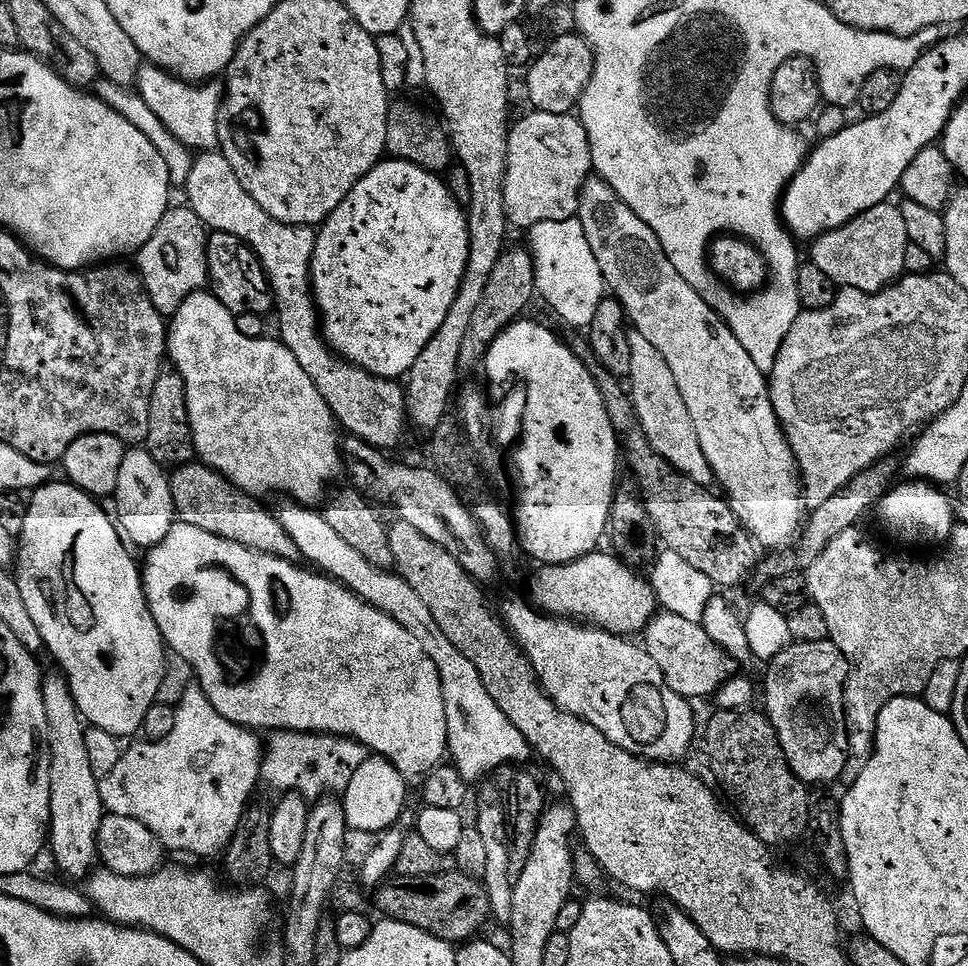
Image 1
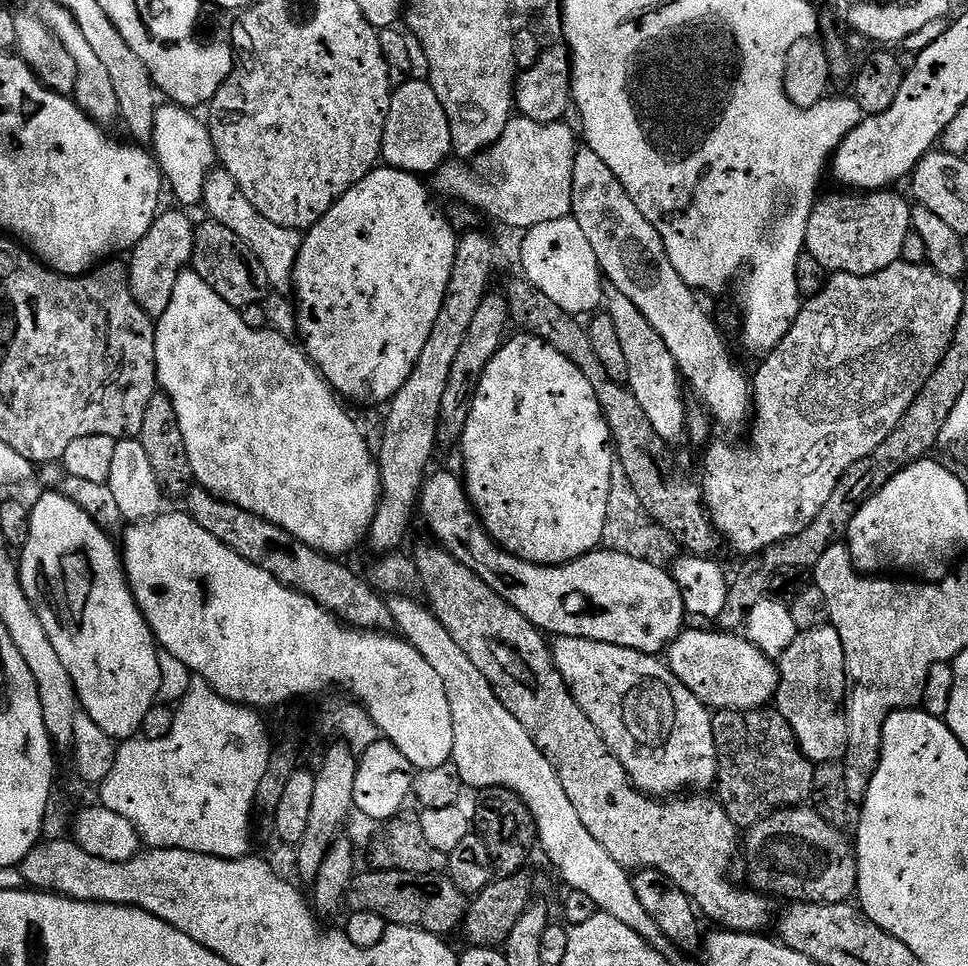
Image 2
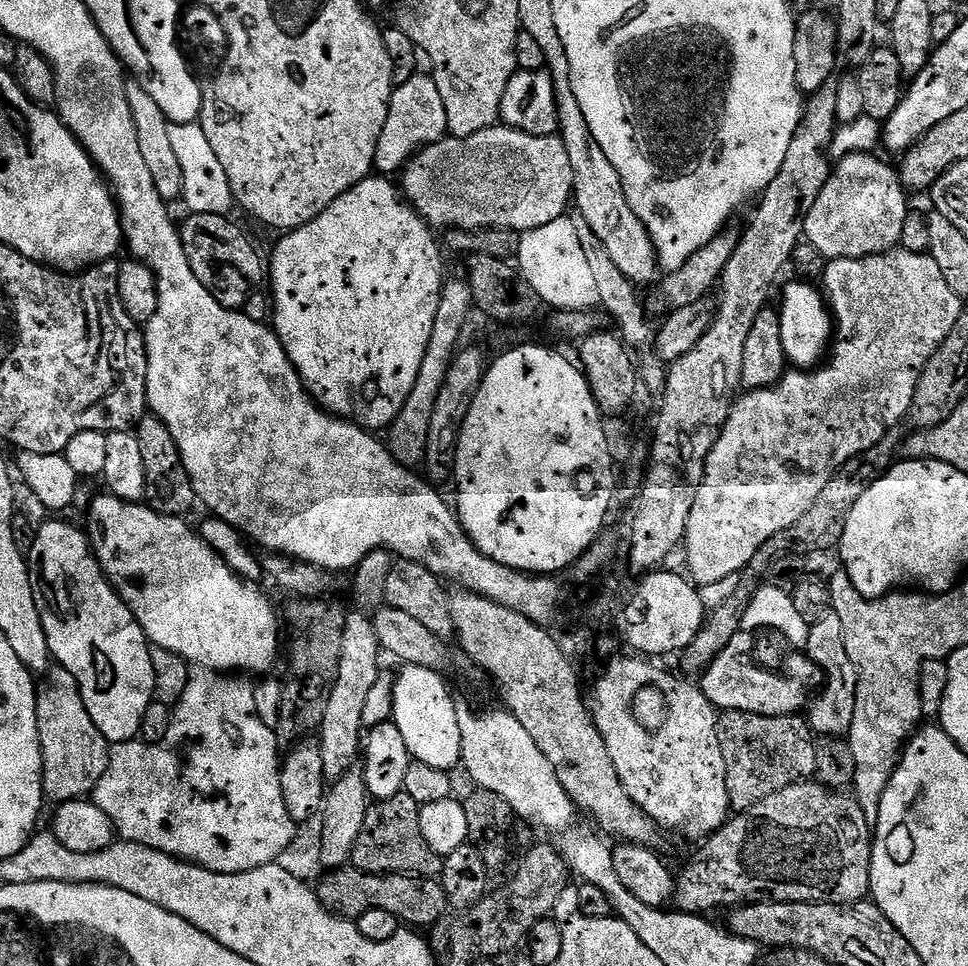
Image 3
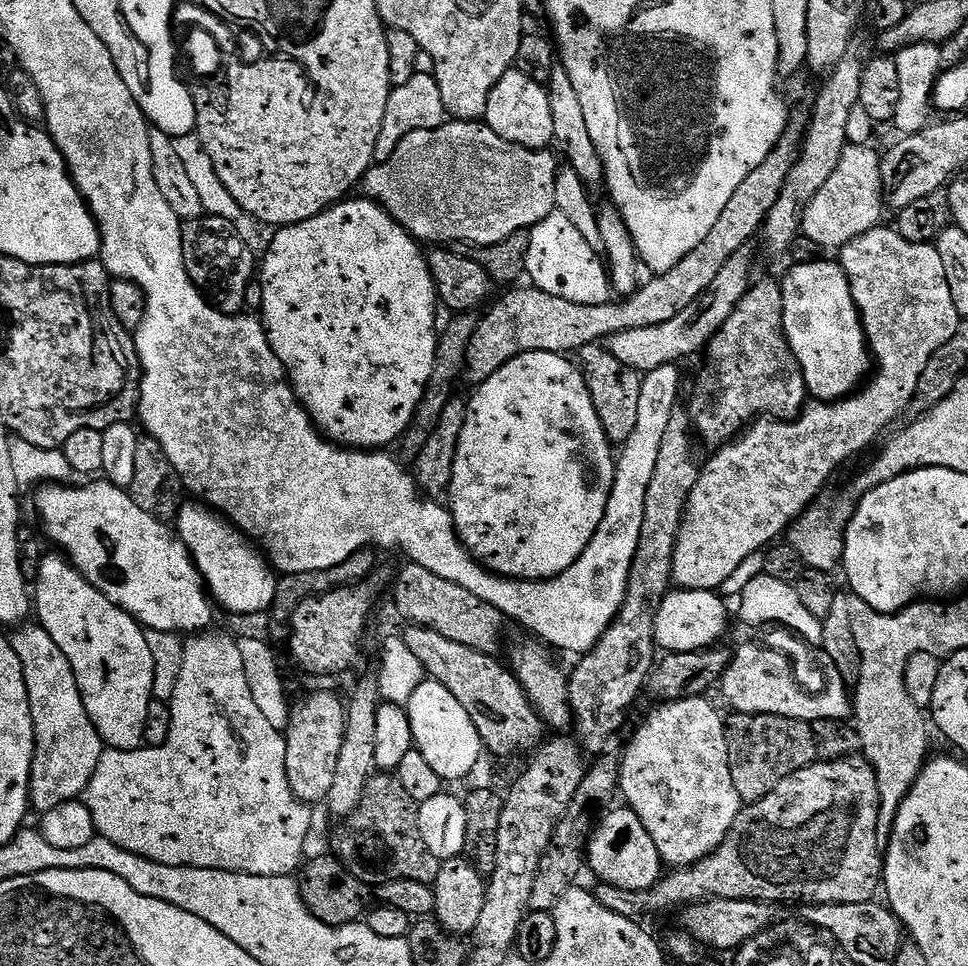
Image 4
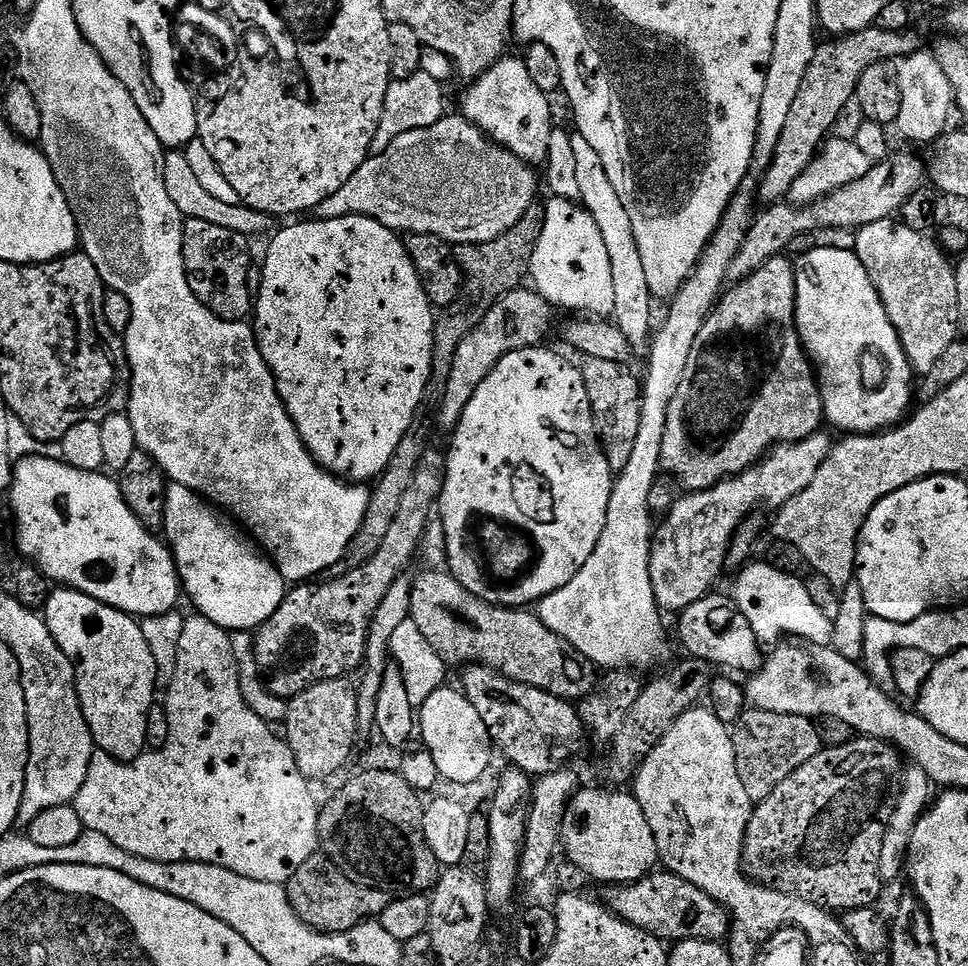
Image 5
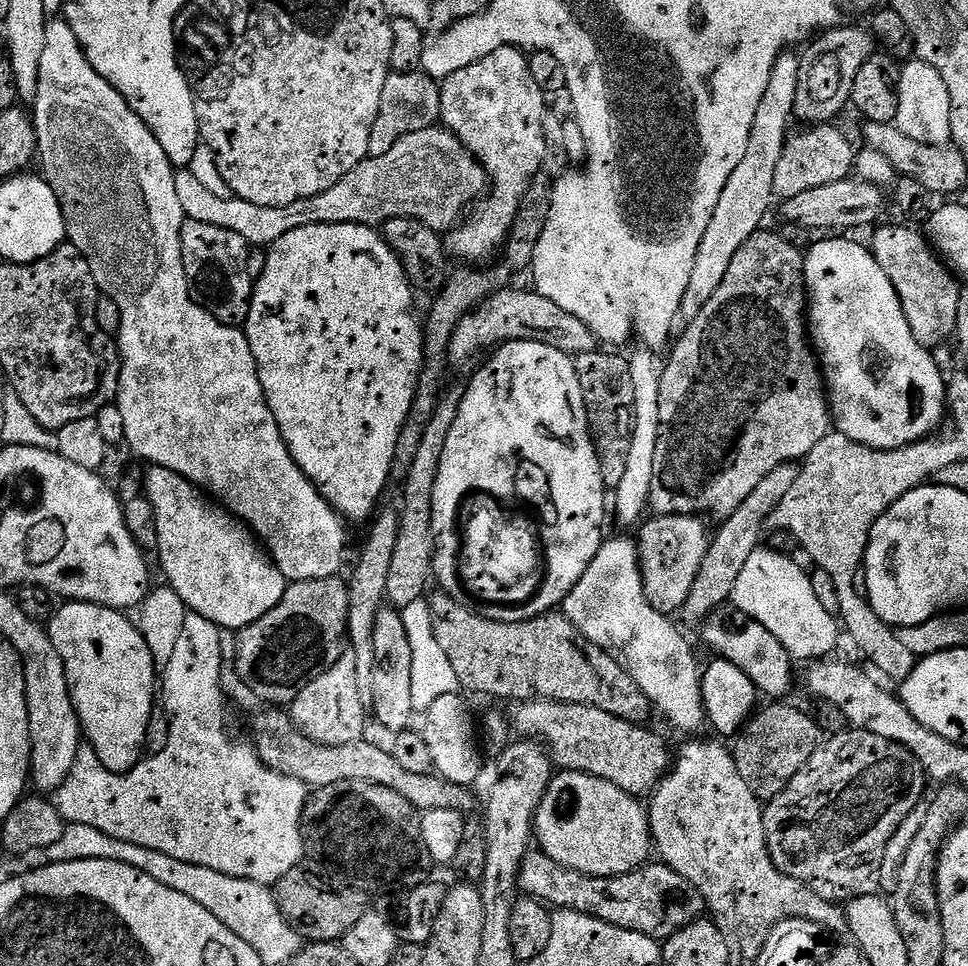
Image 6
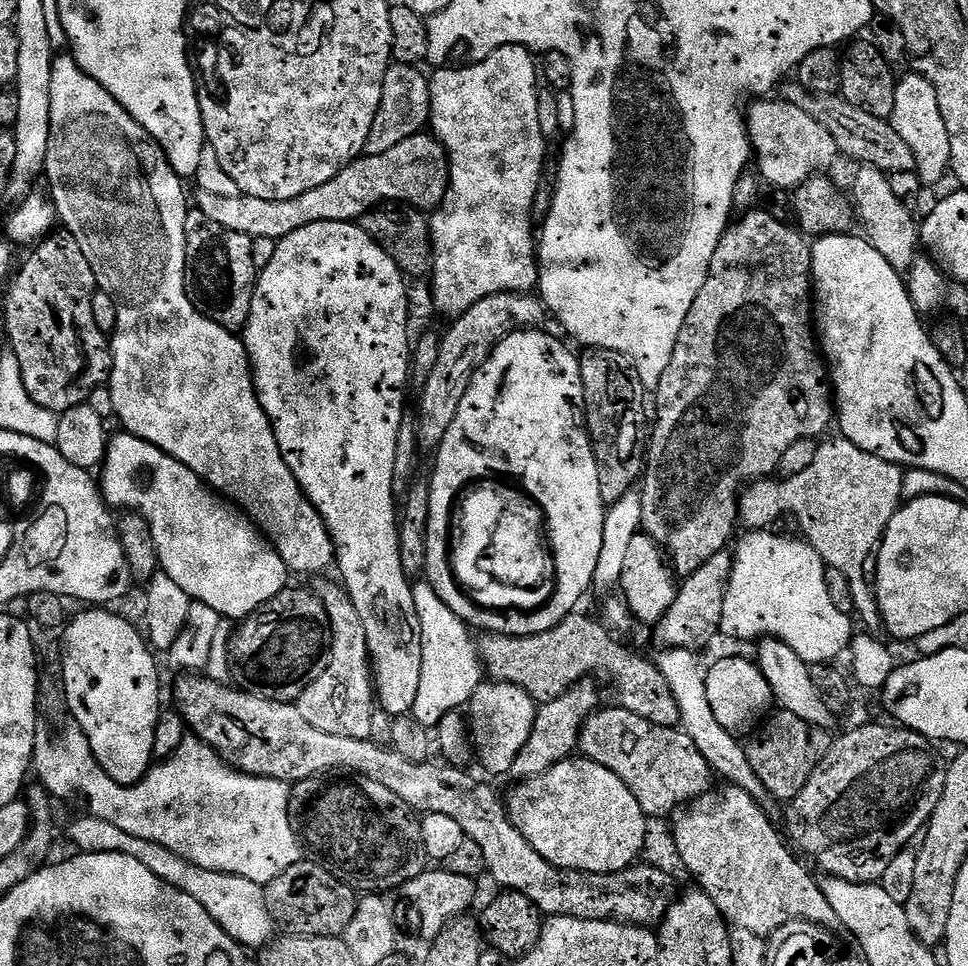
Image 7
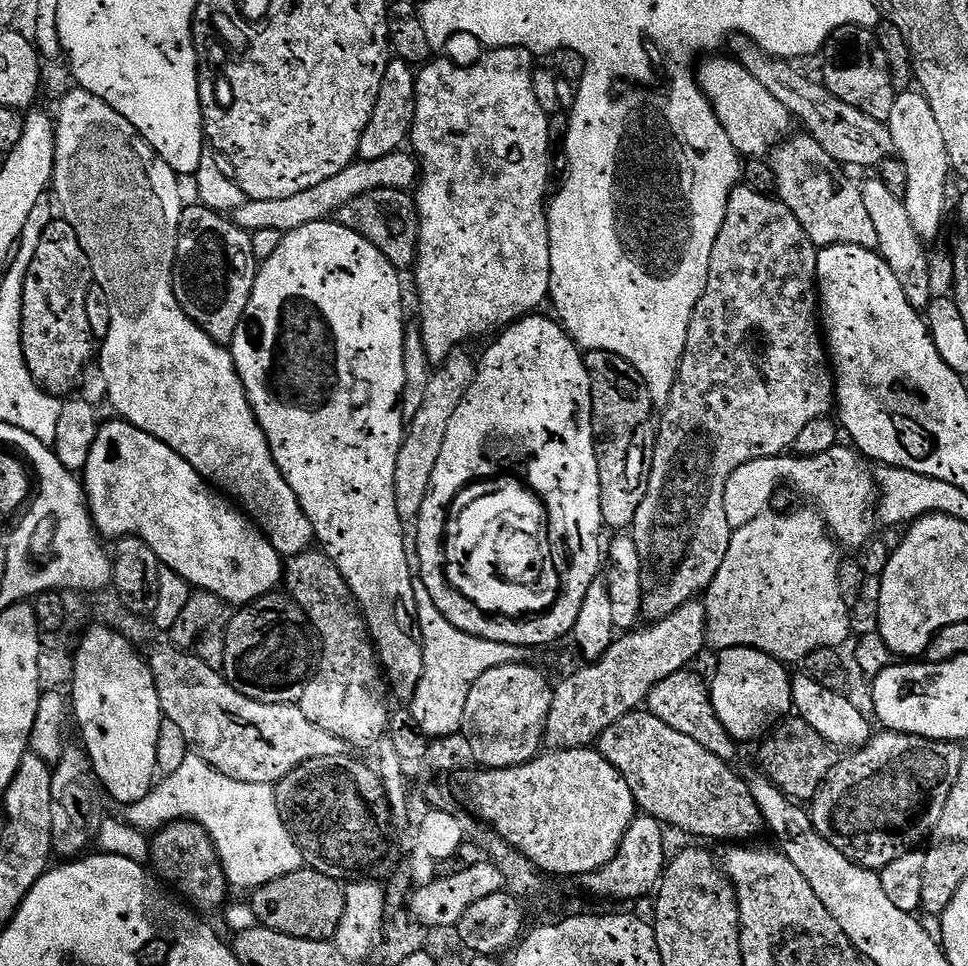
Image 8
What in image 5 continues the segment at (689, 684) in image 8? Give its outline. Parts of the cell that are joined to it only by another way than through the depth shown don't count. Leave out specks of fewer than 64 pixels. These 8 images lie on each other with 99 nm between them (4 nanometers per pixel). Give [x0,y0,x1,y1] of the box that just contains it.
[410,570,598,702]

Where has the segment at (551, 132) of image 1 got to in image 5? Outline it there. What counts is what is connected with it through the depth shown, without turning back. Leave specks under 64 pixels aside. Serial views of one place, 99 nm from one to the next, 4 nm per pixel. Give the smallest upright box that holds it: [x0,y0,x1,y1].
[314,114,542,246]

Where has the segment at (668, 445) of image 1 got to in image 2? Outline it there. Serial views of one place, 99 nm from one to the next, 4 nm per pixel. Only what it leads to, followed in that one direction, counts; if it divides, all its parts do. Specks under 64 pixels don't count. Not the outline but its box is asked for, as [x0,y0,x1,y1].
[604,286,688,446]

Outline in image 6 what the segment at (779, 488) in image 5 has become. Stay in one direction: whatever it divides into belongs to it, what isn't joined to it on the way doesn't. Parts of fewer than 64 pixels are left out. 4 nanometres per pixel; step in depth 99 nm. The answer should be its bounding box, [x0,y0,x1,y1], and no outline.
[636,516,710,614]

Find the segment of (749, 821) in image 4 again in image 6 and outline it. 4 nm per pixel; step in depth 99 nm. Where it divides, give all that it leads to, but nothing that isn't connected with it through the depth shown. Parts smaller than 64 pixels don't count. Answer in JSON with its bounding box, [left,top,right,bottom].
[764,727,926,902]

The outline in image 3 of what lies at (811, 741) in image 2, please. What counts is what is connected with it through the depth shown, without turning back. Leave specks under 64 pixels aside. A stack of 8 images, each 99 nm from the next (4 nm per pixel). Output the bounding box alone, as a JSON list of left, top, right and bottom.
[804,614,857,737]

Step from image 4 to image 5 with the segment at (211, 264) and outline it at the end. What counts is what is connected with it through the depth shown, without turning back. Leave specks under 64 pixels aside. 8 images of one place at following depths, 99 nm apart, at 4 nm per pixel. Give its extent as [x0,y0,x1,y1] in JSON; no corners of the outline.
[184,218,254,321]

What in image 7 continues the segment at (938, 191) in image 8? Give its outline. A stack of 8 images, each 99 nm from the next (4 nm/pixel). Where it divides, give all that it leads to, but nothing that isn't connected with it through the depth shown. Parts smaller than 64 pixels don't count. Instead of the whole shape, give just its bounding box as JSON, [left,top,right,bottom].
[890,73,951,186]

